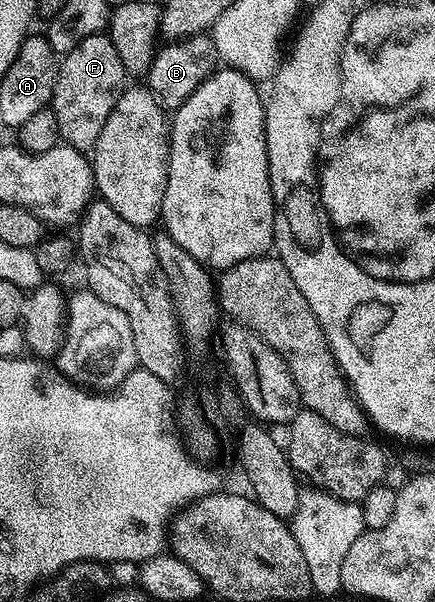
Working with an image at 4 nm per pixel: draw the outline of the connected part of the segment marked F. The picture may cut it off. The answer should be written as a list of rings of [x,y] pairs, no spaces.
[[[109,33],[88,36],[88,40],[80,40],[72,52],[61,55],[52,103],[59,139],[77,150],[93,151],[104,128],[104,120],[108,120],[112,108],[116,108],[116,100],[120,100],[127,85],[126,69],[120,64],[120,55],[116,53],[116,44],[112,44]]]

